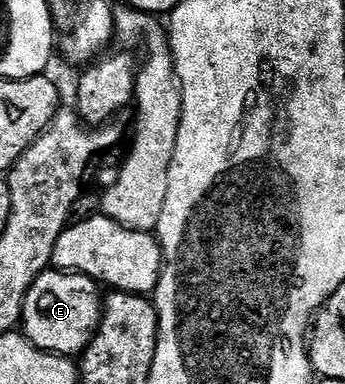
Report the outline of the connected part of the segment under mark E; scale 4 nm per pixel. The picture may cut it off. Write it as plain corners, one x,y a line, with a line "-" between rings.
54,269
43,271
33,281
23,302
22,334
41,351
68,357
78,356
86,351
103,319
104,296
99,295
99,291
100,284
88,275

